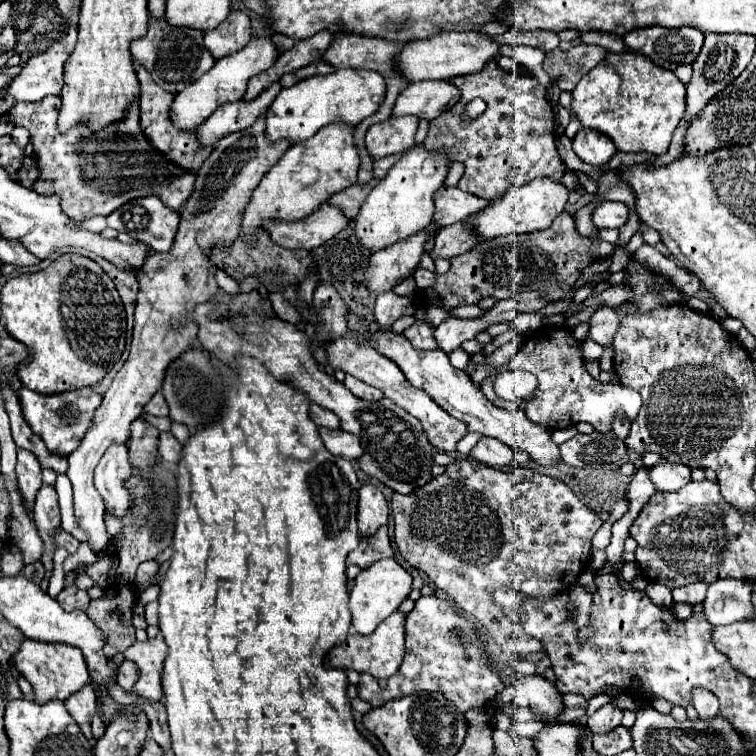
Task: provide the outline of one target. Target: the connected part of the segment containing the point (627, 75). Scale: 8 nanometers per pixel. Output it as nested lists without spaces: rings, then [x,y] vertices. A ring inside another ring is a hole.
[[[624,51],[624,53],[608,53],[604,57],[604,63],[600,67],[594,67],[572,91],[574,103],[572,109],[582,121],[584,127],[596,129],[604,135],[608,135],[618,151],[628,151],[628,153],[654,153],[662,155],[668,151],[672,133],[676,125],[680,123],[684,109],[686,109],[686,85],[674,75],[674,71],[656,67],[646,55],[640,55],[638,51]]]

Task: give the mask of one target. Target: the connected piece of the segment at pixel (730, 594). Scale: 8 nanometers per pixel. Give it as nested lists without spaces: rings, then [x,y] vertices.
[[[720,579],[712,583],[702,605],[704,615],[712,625],[730,625],[754,615],[750,583],[742,579]]]

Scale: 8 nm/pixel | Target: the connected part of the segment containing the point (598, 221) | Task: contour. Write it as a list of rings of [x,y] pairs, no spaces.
[[[602,201],[592,211],[592,221],[598,229],[620,229],[630,217],[630,207],[620,201]]]

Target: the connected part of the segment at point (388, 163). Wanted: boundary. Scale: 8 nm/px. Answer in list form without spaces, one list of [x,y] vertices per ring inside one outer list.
[[[390,155],[390,157],[382,157],[382,159],[374,159],[374,179],[382,179],[386,175],[386,171],[400,159],[400,155]]]

